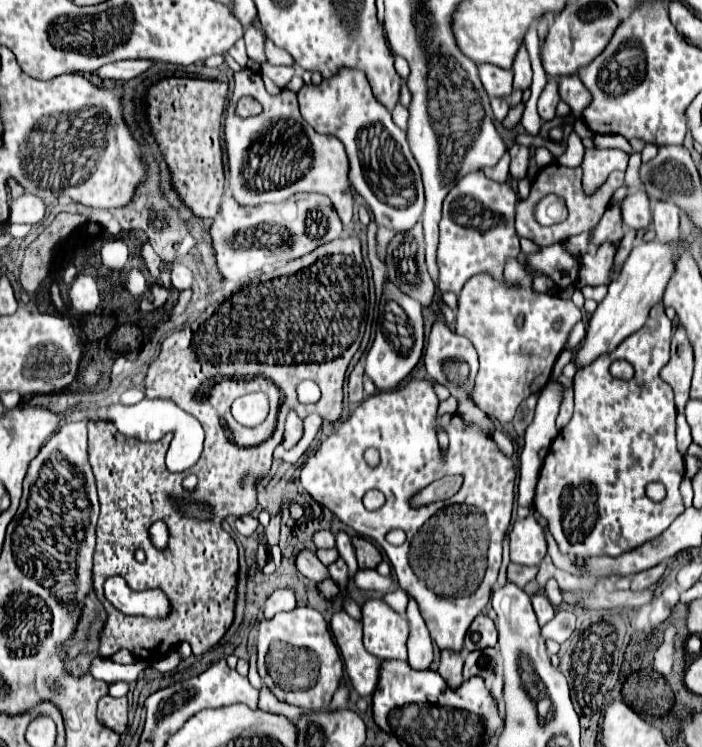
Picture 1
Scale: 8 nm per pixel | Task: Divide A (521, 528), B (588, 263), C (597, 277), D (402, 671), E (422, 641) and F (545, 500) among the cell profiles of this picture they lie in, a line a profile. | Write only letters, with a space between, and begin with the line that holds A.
A
B C
D
E
F

